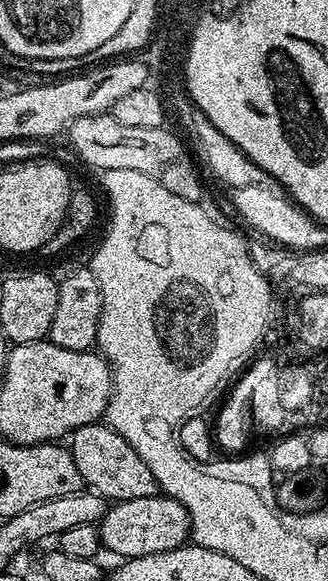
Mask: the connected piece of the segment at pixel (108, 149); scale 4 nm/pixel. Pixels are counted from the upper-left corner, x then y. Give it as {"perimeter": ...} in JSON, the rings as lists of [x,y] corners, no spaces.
{"perimeter":[[[114,114],[86,115],[69,124],[71,143],[83,163],[96,167],[99,173],[113,169],[133,169],[137,173],[145,173],[145,177],[153,177],[159,185],[174,193],[177,197],[190,203],[202,200],[203,189],[199,179],[196,160],[189,150],[188,144],[178,139],[166,126],[145,129],[141,125],[121,125]]]}

